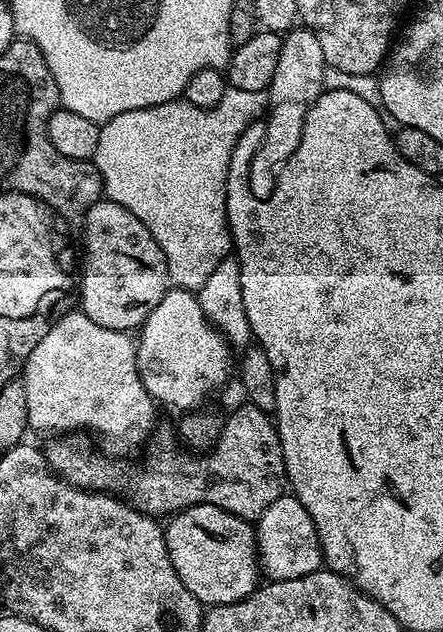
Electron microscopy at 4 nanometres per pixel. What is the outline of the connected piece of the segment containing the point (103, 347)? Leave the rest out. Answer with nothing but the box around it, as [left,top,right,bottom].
[21,309,157,441]

